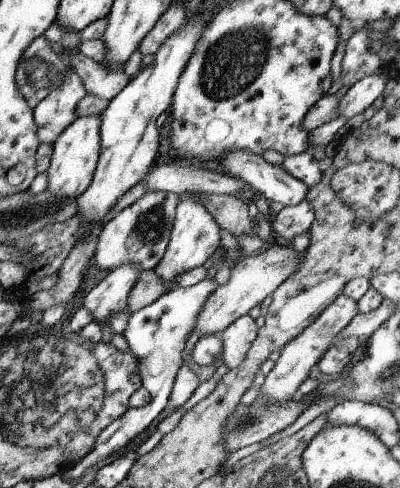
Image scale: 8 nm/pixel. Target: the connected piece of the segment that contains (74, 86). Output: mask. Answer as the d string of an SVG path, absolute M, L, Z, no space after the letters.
M66 67L62 83L33 109L39 143L52 145L56 141L56 137L76 119L76 103L85 95L84 86L74 69Z

